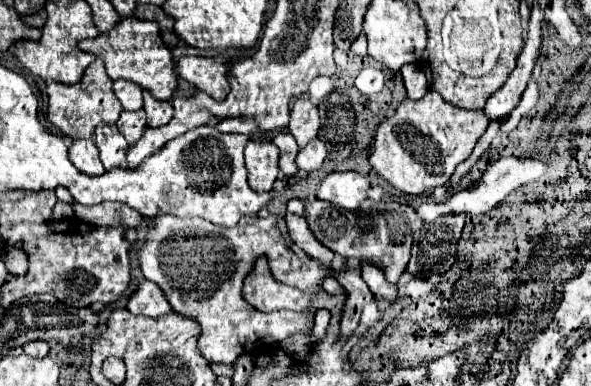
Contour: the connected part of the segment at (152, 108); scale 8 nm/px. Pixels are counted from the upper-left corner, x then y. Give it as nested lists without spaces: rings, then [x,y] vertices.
[[[142,90],[144,96],[144,110],[148,116],[148,126],[162,126],[170,122],[172,118],[172,102],[170,100],[156,100],[146,90]]]

